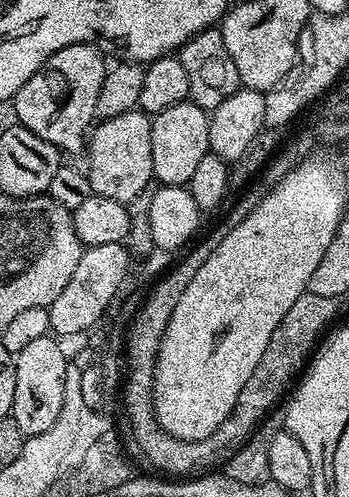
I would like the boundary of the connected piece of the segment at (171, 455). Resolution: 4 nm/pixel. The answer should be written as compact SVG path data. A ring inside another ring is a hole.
M154 374L149 375L149 384L141 384L141 380L127 380L127 390L131 392L127 414L133 430L125 438L126 455L134 462L147 464L152 471L174 479L187 479L216 471L231 459L253 435L254 428L245 428L237 440L225 440L221 448L197 448L197 440L177 439L167 434L157 424L153 410ZM161 444L173 444L173 448L161 448Z

